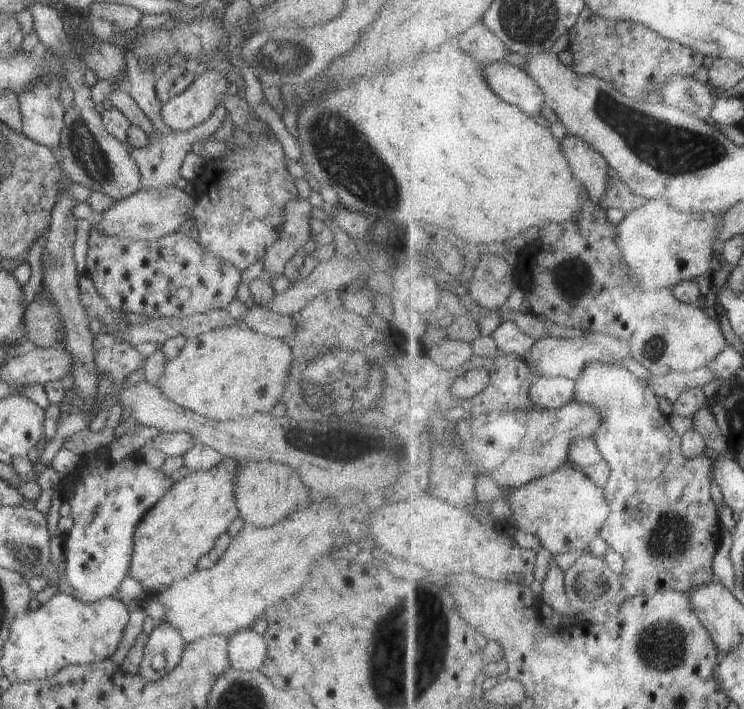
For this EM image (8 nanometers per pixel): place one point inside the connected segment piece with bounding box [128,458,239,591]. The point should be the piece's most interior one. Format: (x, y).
(170, 540)

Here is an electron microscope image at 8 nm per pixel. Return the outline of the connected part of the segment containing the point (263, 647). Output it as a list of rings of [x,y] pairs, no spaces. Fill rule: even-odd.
[[[243,629],[229,638],[228,655],[234,669],[259,671],[265,668],[267,645],[262,635]]]

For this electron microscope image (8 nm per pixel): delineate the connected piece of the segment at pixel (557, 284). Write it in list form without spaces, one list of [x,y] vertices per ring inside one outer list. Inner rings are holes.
[[[588,199],[583,211],[570,222],[548,223],[539,232],[540,238],[520,249],[516,279],[526,290],[533,311],[559,326],[622,337],[631,345],[634,359],[660,375],[693,372],[707,367],[728,346],[720,324],[698,305],[680,301],[671,287],[646,289],[642,284],[638,286],[629,281],[631,268],[620,250],[619,226],[610,222],[607,210],[599,202]]]

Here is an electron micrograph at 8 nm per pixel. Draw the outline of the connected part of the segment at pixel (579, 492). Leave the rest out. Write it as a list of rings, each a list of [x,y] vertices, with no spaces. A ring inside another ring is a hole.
[[[567,464],[553,475],[541,477],[516,490],[510,496],[510,522],[516,529],[536,535],[541,541],[542,547],[552,553],[560,555],[565,552],[590,552],[592,544],[596,544],[596,538],[601,537],[603,527],[610,515],[608,500],[602,487],[596,485],[586,474],[583,468],[574,464]]]

